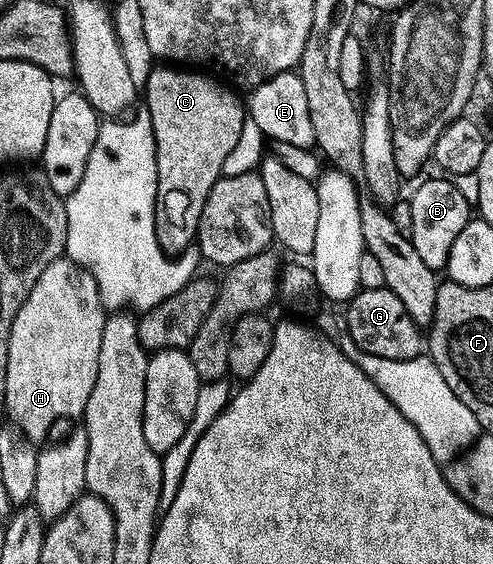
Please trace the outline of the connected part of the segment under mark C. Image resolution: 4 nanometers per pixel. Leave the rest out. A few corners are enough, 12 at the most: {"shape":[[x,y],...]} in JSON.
{"shape":[[156,67],[158,242],[191,252],[248,129],[233,88]]}

